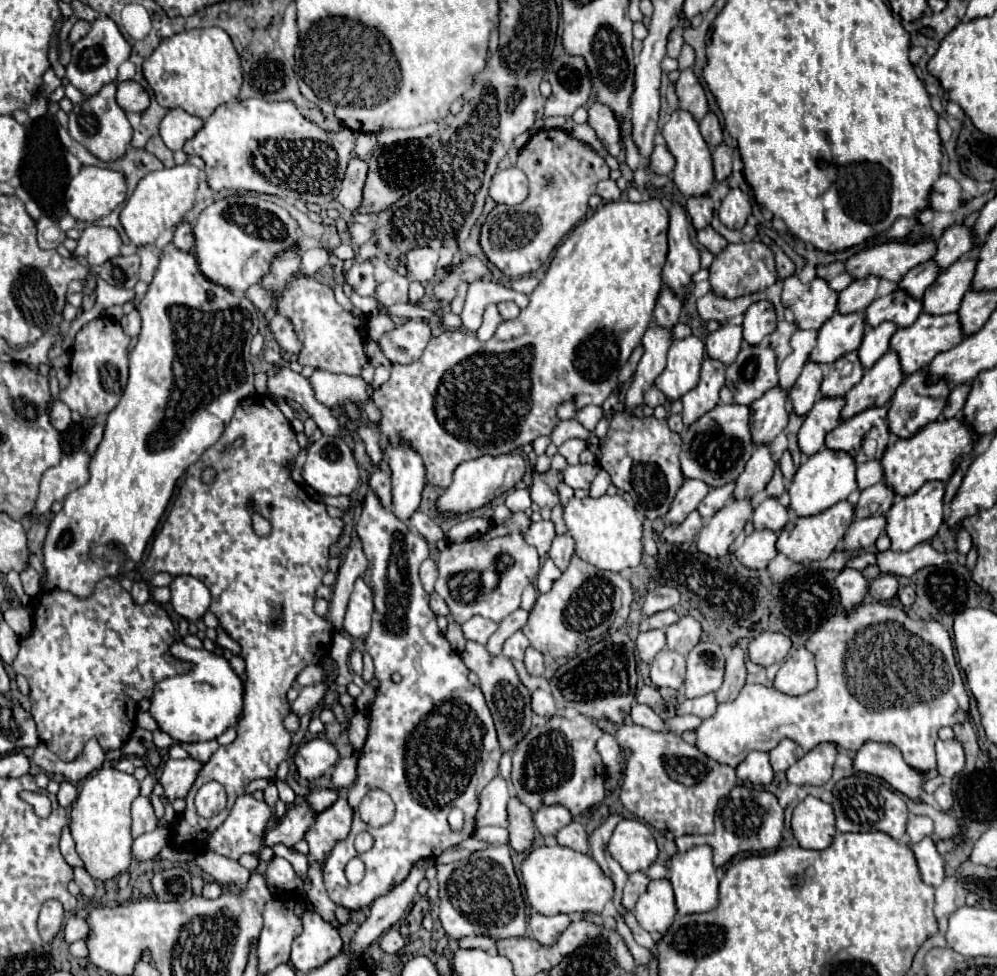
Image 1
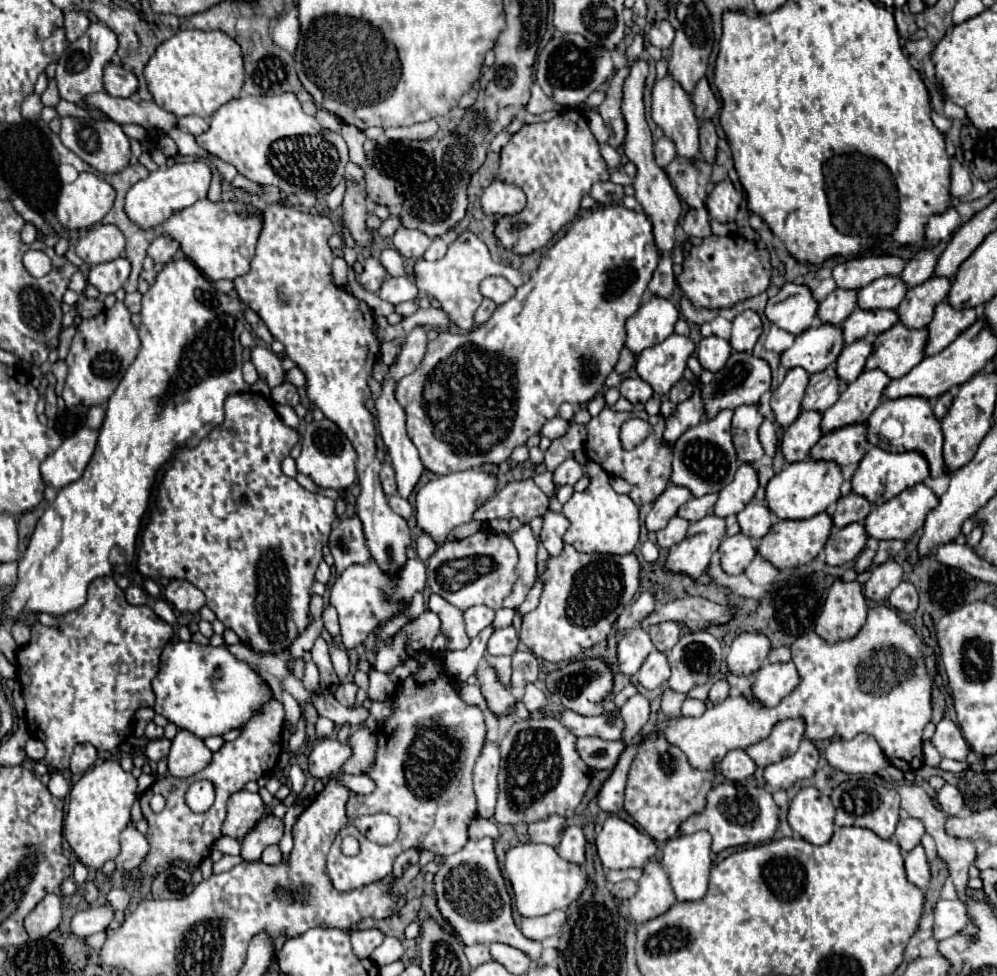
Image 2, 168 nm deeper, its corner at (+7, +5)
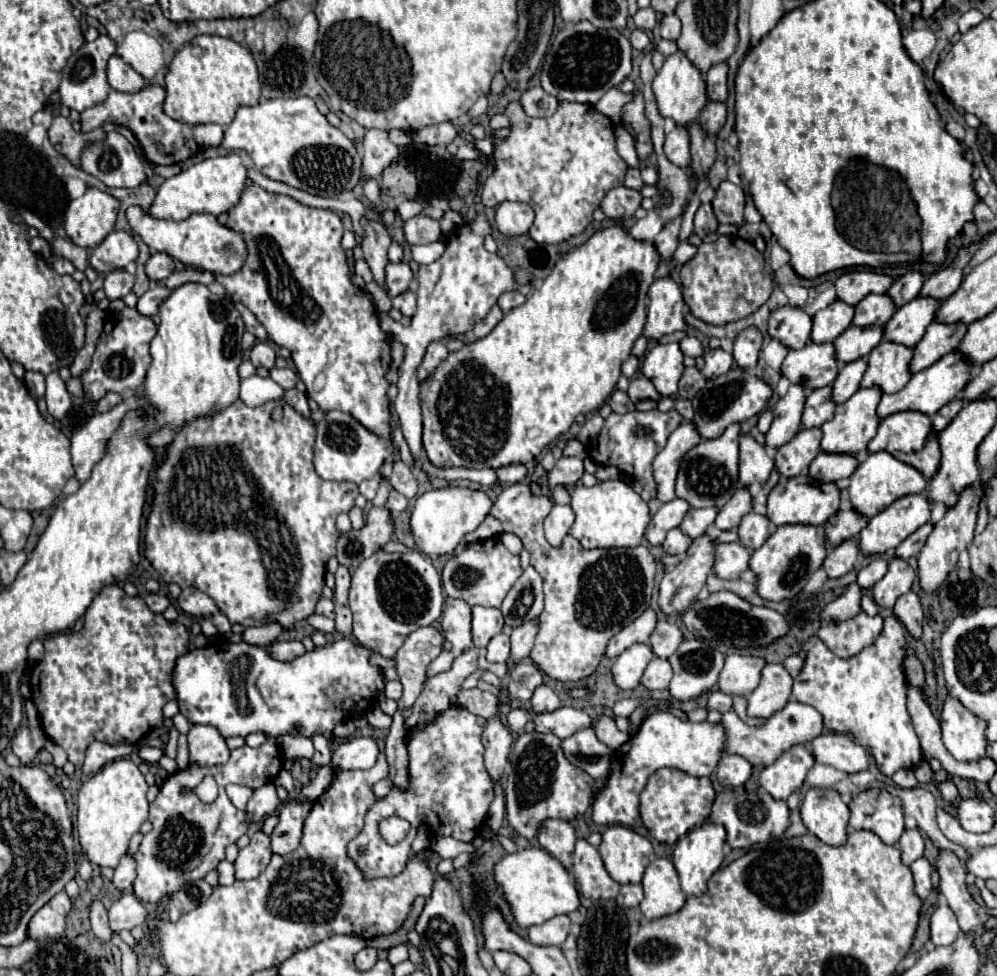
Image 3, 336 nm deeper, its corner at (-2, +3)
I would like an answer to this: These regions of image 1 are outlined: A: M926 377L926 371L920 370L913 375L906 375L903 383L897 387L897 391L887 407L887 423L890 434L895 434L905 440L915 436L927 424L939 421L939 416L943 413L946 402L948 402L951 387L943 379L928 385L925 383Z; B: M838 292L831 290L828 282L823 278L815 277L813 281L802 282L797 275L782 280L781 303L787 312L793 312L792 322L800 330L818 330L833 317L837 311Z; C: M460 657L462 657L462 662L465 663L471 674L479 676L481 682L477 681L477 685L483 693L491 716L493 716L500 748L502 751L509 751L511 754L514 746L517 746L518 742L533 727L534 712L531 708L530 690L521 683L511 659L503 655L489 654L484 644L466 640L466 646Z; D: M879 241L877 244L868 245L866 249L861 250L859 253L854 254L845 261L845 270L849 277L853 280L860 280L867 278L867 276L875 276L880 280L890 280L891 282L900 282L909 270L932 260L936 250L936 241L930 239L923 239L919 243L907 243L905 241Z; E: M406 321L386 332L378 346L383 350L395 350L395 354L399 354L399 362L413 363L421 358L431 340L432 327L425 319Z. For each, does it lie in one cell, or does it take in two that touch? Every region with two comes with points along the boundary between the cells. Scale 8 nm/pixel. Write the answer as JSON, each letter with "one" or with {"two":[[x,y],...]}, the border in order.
{"A":"one","B":"one","C":"one","D":"one","E":"one"}

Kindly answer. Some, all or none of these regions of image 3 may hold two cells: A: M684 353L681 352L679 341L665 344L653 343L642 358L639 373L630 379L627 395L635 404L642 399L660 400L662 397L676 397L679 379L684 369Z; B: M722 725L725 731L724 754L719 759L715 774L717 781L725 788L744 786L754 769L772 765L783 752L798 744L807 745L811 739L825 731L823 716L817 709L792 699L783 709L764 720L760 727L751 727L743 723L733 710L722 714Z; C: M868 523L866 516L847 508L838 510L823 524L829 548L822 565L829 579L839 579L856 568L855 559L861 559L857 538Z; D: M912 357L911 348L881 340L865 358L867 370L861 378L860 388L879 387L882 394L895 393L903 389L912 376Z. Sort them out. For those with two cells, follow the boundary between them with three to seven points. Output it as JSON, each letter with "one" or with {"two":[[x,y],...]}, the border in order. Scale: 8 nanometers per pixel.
{"A":{"two":[[639,373],[650,381],[660,397]]},"B":{"two":[[724,754],[740,754],[755,768]]},"C":{"two":[[856,539],[844,540],[829,547]]},"D":"one"}

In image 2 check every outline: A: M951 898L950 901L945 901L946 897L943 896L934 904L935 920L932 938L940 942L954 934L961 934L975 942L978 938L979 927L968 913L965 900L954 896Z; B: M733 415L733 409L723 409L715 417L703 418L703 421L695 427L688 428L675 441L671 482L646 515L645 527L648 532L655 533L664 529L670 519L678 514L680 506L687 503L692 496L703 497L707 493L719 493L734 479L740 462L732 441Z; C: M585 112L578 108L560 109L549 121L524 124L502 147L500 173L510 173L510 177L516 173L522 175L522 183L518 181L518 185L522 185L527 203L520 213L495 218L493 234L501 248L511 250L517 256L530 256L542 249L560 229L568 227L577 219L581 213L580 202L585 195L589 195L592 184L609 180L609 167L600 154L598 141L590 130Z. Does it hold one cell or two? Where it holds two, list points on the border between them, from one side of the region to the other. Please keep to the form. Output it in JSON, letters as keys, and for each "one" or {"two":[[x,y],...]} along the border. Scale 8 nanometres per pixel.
{"A":"one","B":{"two":[[670,482],[684,486],[693,495]]},"C":"one"}

